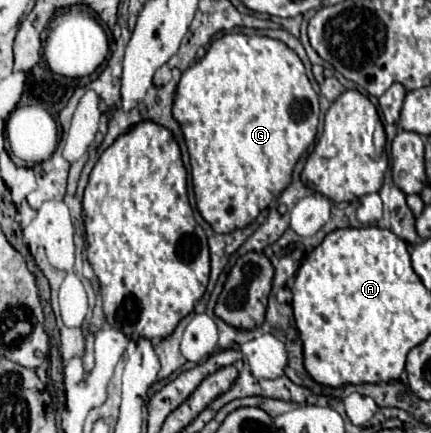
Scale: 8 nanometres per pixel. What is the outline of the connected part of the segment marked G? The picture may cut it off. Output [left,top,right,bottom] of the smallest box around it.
[172,32,318,234]

